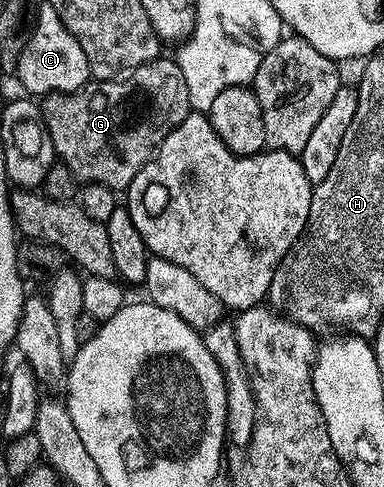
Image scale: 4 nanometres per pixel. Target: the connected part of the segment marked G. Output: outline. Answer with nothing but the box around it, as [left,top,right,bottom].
[40,57,191,189]

